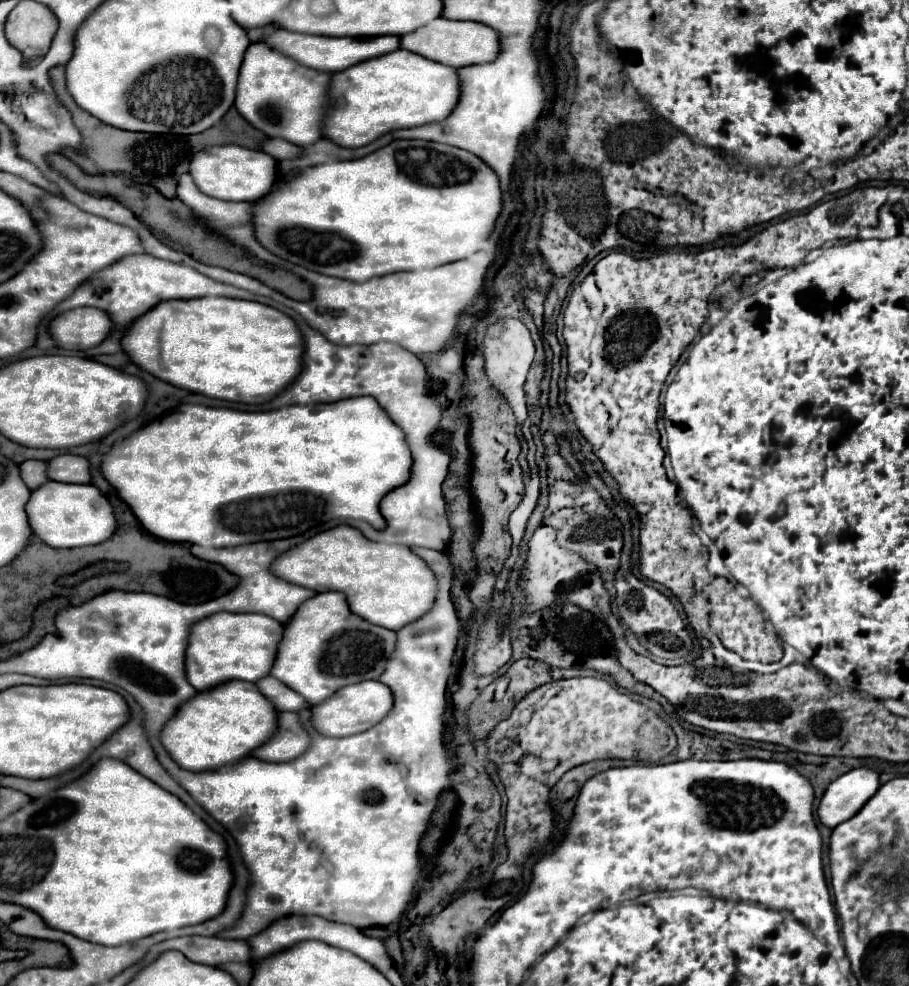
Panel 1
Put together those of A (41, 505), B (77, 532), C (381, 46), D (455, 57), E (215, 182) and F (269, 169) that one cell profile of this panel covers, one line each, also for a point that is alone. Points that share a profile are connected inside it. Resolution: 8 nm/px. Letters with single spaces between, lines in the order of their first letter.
A B
C
D
E F

